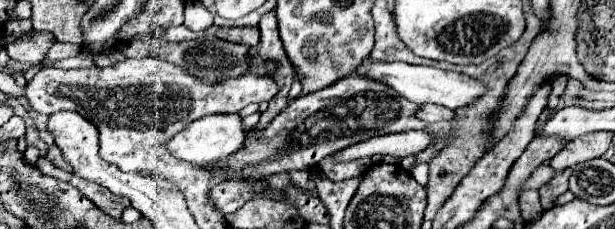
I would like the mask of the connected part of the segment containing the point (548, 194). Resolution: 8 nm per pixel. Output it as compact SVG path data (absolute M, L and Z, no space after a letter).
M566 169L562 173L556 173L556 177L550 183L546 183L544 187L540 187L540 201L542 201L544 211L552 209L556 205L556 199L564 191L568 191L568 177L570 177L570 173L572 173L570 169Z

